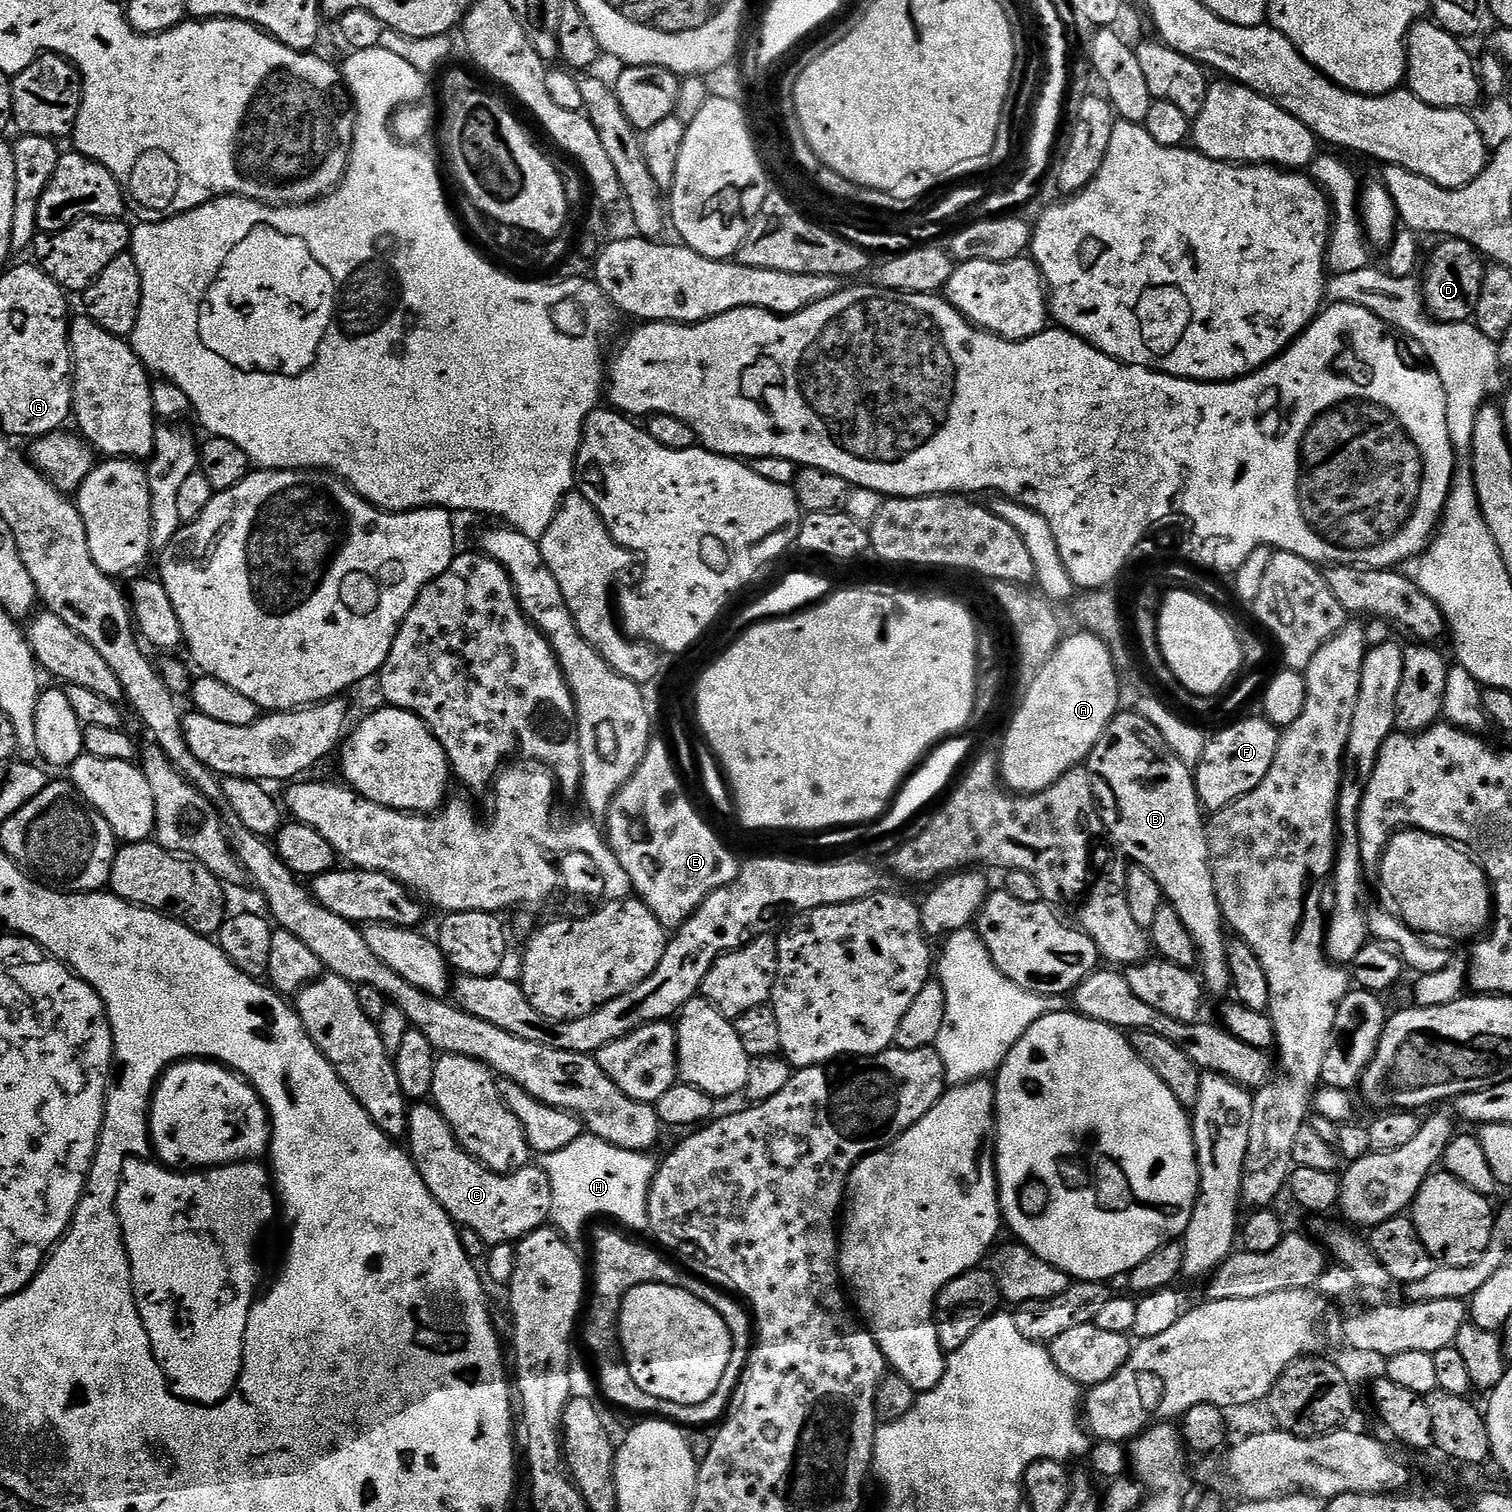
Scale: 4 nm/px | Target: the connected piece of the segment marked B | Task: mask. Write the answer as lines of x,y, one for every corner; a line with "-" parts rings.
1135,710
1117,711
1109,722
1102,738
1086,761
1088,773
1092,775
1092,789
1096,807
1100,809
1100,820
1104,824
1111,843
1116,846
1133,865
1150,870
1154,882
1164,891
1164,899
1182,918
1182,926
1192,935
1196,947
1198,975
1207,991
1216,996
1226,993
1232,987
1230,968
1226,958
1226,933
1222,923
1218,898
1208,865
1208,834
1206,816
1196,793
1194,772
1179,760
1167,747
1158,730
1151,722

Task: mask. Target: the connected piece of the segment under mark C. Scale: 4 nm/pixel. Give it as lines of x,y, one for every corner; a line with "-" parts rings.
431,1103
411,1105
406,1148
418,1174
422,1174
422,1182
426,1182
430,1194
434,1194
452,1223
474,1230
486,1245
515,1245
549,1223
553,1195
547,1174
537,1166
516,1172
491,1172
460,1147
446,1118

